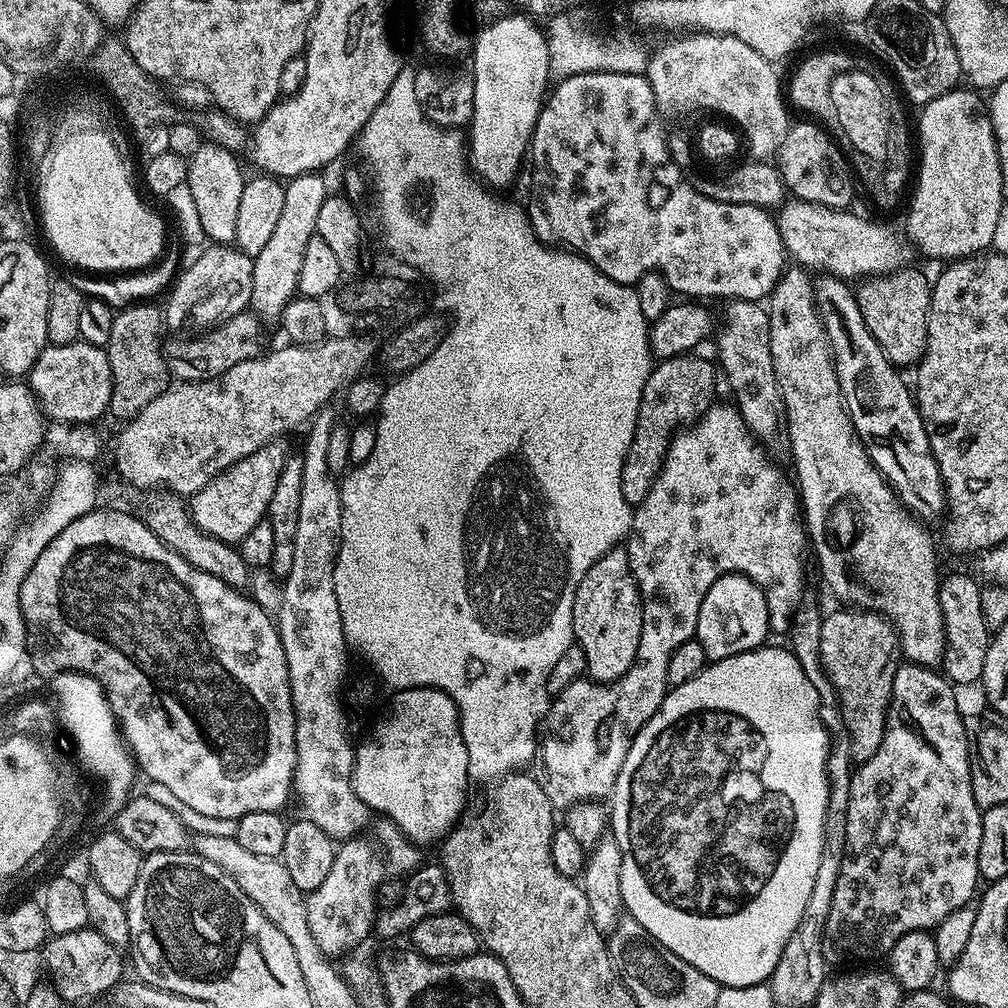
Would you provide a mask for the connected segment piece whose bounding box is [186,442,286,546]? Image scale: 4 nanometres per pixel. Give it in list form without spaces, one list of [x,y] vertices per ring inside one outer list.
[[[273,442],[254,450],[222,474],[218,474],[202,490],[198,490],[187,501],[190,517],[207,536],[220,540],[224,544],[239,545],[240,541],[258,526],[260,520],[268,515],[270,498],[274,495],[274,486],[280,477],[284,465],[285,449]]]

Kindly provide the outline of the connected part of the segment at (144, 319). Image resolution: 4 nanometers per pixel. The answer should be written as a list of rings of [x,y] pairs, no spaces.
[[[133,302],[116,312],[106,349],[112,375],[112,393],[108,403],[111,415],[131,418],[140,412],[170,384],[170,364],[160,349],[160,335],[165,334],[165,320],[161,309],[152,302]]]

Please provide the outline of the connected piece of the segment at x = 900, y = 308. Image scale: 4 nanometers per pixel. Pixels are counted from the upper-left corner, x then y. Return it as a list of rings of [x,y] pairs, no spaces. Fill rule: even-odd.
[[[907,268],[895,274],[865,279],[859,285],[861,288],[855,289],[858,308],[862,310],[862,318],[870,334],[874,334],[890,363],[897,366],[919,365],[924,351],[928,349],[928,311],[932,301],[930,280],[922,273]]]

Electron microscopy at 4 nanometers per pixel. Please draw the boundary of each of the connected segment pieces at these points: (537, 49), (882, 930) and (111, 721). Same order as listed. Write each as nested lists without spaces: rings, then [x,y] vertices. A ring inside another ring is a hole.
[[[524,14],[502,15],[482,29],[472,44],[473,112],[466,128],[466,164],[477,181],[489,184],[487,187],[504,188],[516,180],[520,172],[520,159],[525,159],[532,142],[532,132],[544,107],[546,93],[549,91],[548,76],[552,72],[548,37],[536,29],[537,21]]]
[[[911,662],[901,663],[894,674],[892,701],[888,707],[888,717],[884,727],[882,746],[878,754],[863,761],[852,773],[850,786],[850,806],[846,814],[846,850],[842,858],[842,870],[838,874],[838,886],[834,886],[834,896],[830,902],[828,921],[824,923],[824,935],[829,945],[837,944],[852,956],[868,960],[871,956],[887,957],[894,942],[907,932],[922,932],[935,929],[954,910],[964,904],[972,904],[976,892],[976,880],[981,879],[978,870],[978,846],[982,842],[982,810],[974,802],[974,790],[968,765],[968,730],[966,720],[960,716],[955,705],[955,687],[935,667]]]
[[[60,672],[51,677],[50,684],[56,698],[54,699],[56,715],[61,729],[70,730],[76,738],[81,756],[90,760],[91,772],[102,778],[106,791],[103,794],[101,791],[98,814],[100,810],[102,819],[113,821],[129,803],[136,767],[118,729],[116,715],[112,712],[104,687],[94,677],[84,672]]]

